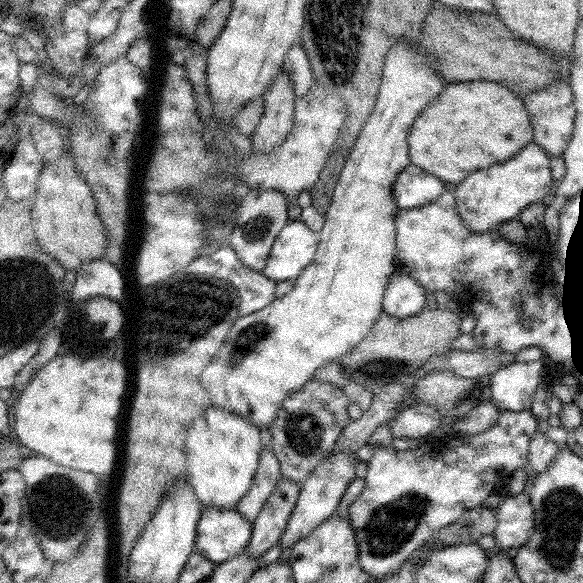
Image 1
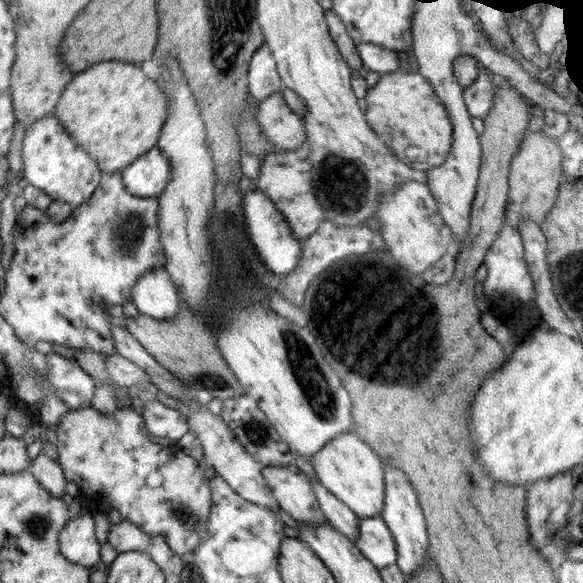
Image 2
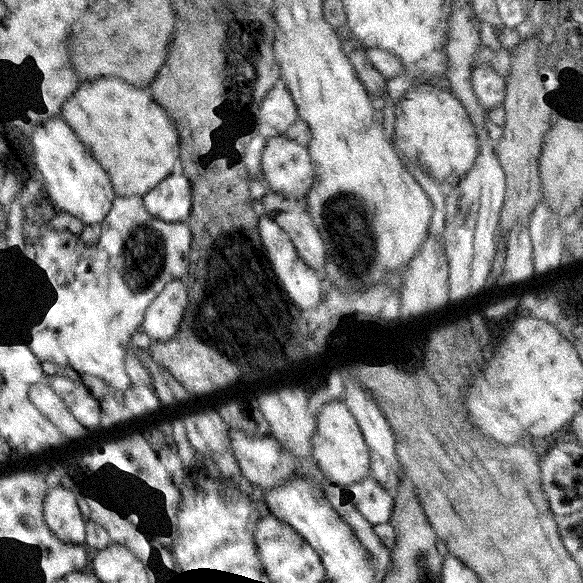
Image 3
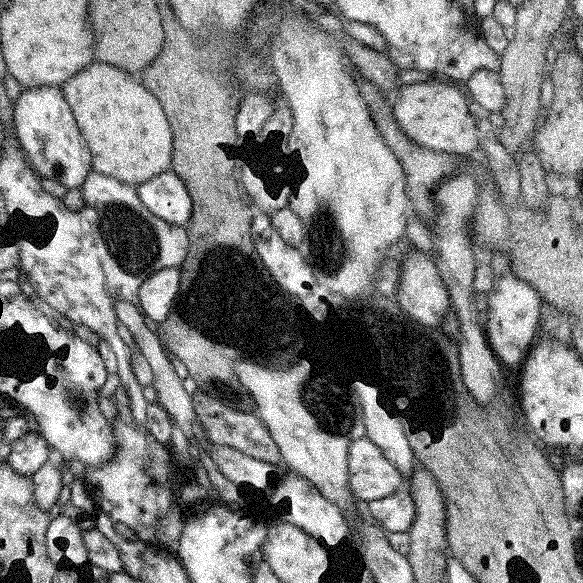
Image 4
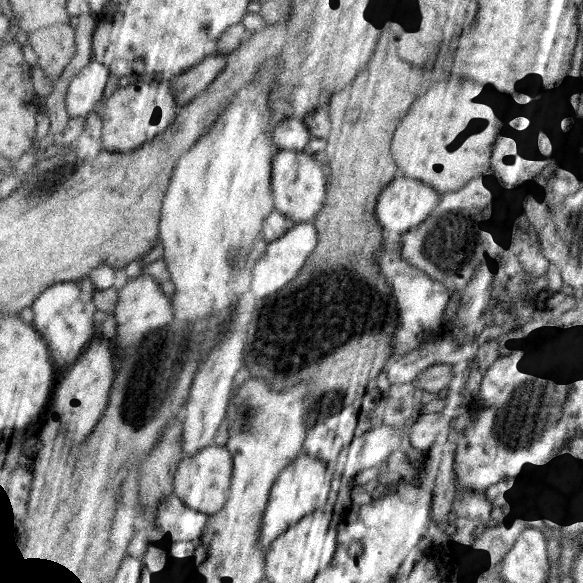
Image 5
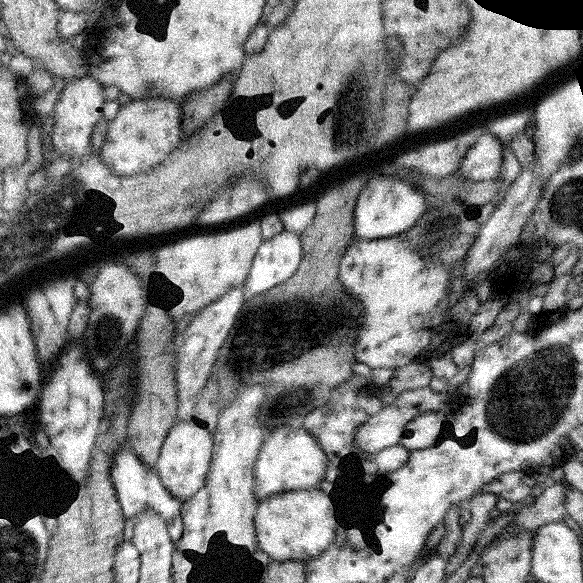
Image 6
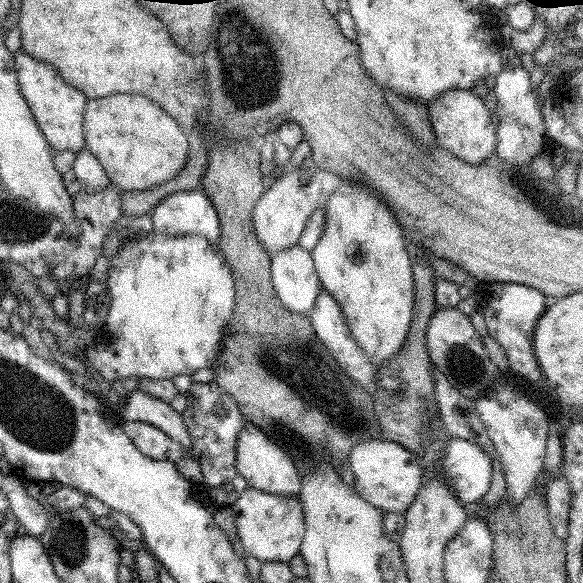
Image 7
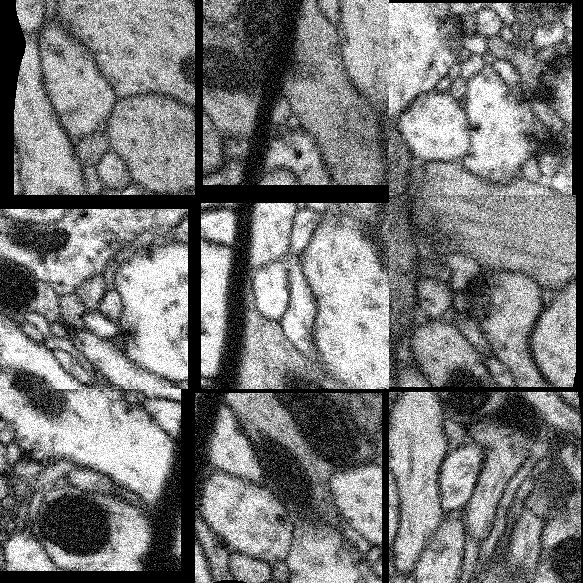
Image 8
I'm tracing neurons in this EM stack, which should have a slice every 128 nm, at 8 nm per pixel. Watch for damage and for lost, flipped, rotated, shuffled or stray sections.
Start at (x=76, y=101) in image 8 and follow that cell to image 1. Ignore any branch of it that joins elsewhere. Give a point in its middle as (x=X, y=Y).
(x=496, y=194)

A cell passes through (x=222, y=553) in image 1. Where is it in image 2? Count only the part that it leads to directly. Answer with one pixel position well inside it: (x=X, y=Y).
(x=375, y=543)

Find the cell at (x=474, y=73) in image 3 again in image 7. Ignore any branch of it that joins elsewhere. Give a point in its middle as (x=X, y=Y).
(x=520, y=136)

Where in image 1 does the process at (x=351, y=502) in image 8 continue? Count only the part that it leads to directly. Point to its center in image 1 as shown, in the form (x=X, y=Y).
(x=221, y=456)

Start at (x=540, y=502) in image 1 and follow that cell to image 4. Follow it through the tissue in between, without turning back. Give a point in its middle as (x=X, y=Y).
(x=1, y=507)

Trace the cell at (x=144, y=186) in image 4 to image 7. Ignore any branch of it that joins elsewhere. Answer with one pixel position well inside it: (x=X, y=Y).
(x=189, y=213)

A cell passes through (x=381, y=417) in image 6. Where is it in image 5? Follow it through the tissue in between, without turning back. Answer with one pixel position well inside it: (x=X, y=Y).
(x=372, y=448)

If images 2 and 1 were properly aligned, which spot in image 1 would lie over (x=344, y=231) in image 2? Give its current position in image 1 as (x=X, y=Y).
(x=214, y=263)

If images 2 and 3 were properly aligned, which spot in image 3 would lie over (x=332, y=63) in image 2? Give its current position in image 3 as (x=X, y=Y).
(x=350, y=81)

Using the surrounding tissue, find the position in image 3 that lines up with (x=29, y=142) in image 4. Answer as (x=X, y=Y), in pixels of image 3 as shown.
(x=50, y=169)

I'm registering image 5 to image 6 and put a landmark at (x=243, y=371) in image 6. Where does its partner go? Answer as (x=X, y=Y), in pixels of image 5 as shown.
(x=262, y=391)

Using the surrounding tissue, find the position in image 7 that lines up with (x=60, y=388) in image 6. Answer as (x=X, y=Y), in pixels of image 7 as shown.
(x=516, y=389)

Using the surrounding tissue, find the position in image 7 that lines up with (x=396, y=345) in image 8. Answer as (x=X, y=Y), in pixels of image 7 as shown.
(x=421, y=343)

